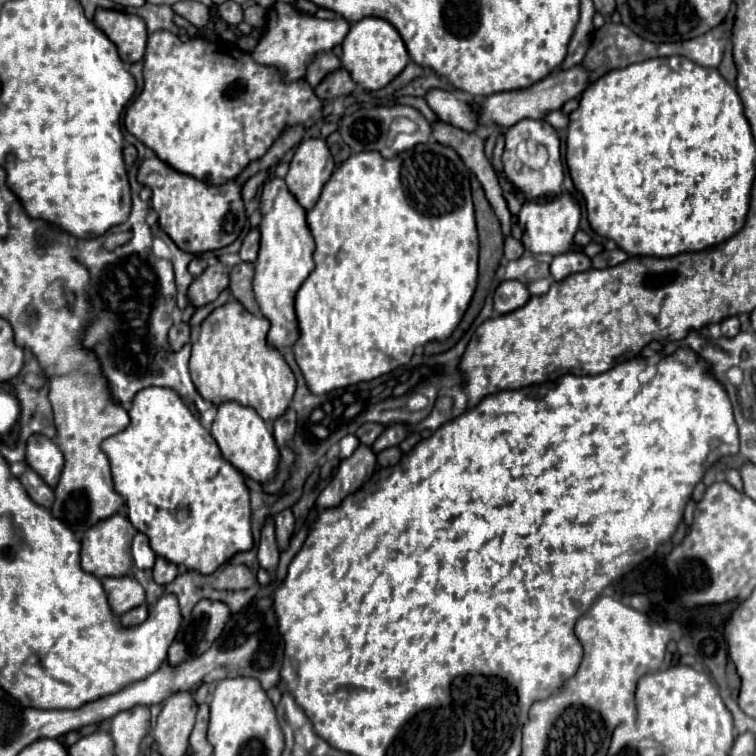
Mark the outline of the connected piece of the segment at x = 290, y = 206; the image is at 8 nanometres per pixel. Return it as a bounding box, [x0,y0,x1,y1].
[253,178,315,350]

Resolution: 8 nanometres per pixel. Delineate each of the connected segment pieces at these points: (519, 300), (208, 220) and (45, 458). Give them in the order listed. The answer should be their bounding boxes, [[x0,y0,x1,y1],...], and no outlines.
[[493,280,531,316],[137,126,305,254],[27,436,63,488]]

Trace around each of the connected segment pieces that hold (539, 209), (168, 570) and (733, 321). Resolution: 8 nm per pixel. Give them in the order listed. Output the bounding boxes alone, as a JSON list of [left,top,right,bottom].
[[519,192,581,254],[153,558,177,586],[721,316,739,338]]

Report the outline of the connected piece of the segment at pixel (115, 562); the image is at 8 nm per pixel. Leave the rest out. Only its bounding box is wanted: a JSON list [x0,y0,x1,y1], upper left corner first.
[81,514,137,578]

